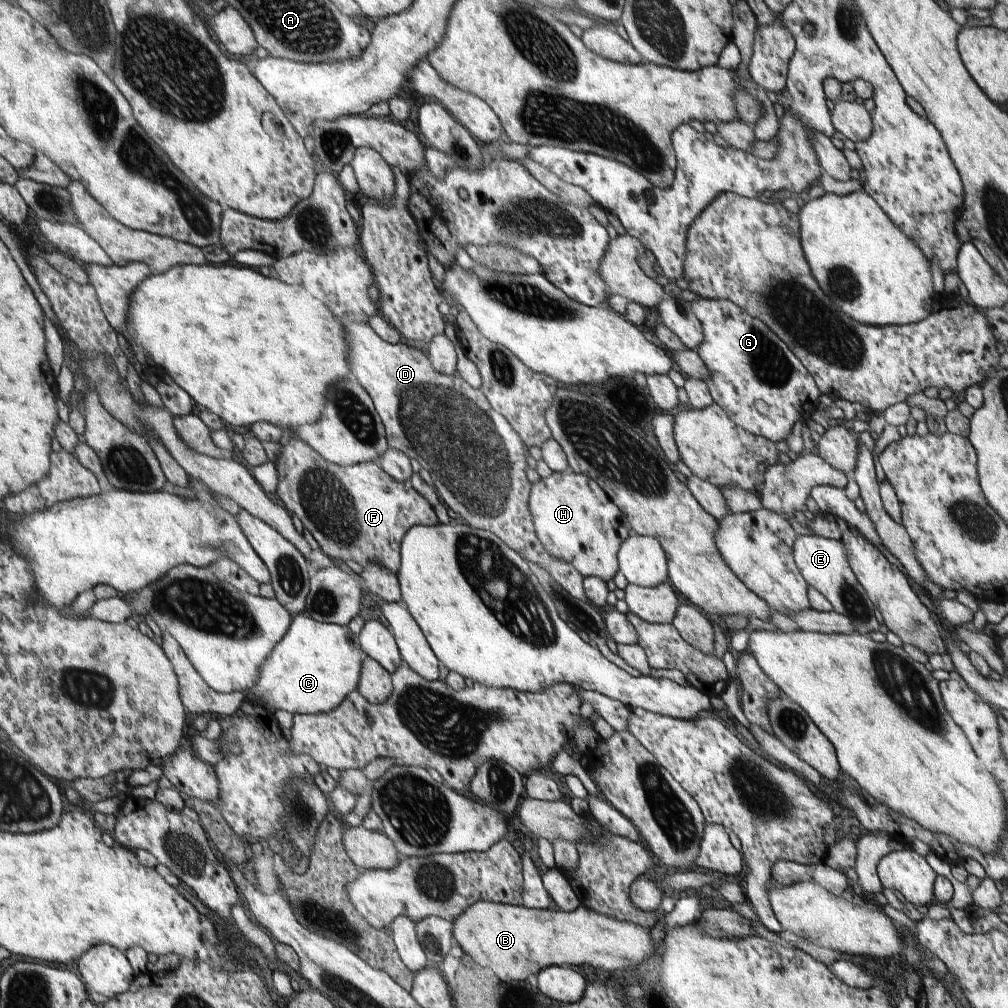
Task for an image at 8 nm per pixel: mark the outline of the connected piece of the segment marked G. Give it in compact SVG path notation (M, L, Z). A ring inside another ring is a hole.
M705 299L691 302L693 311L701 320L705 339L696 352L710 369L711 377L704 381L708 385L710 394L729 416L745 428L748 432L766 437L776 442L785 440L793 432L796 422L809 419L820 406L821 392L814 377L800 362L796 353L761 320L752 318L745 309L740 308L731 300Z

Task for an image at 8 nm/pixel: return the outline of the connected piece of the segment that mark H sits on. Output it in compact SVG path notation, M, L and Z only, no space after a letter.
M574 471L553 472L550 477L541 478L540 482L534 484L529 496L529 509L533 515L537 535L552 556L571 562L583 577L596 575L608 582L616 576L616 572L620 570L617 554L621 550L621 544L632 533L631 522L597 481Z

